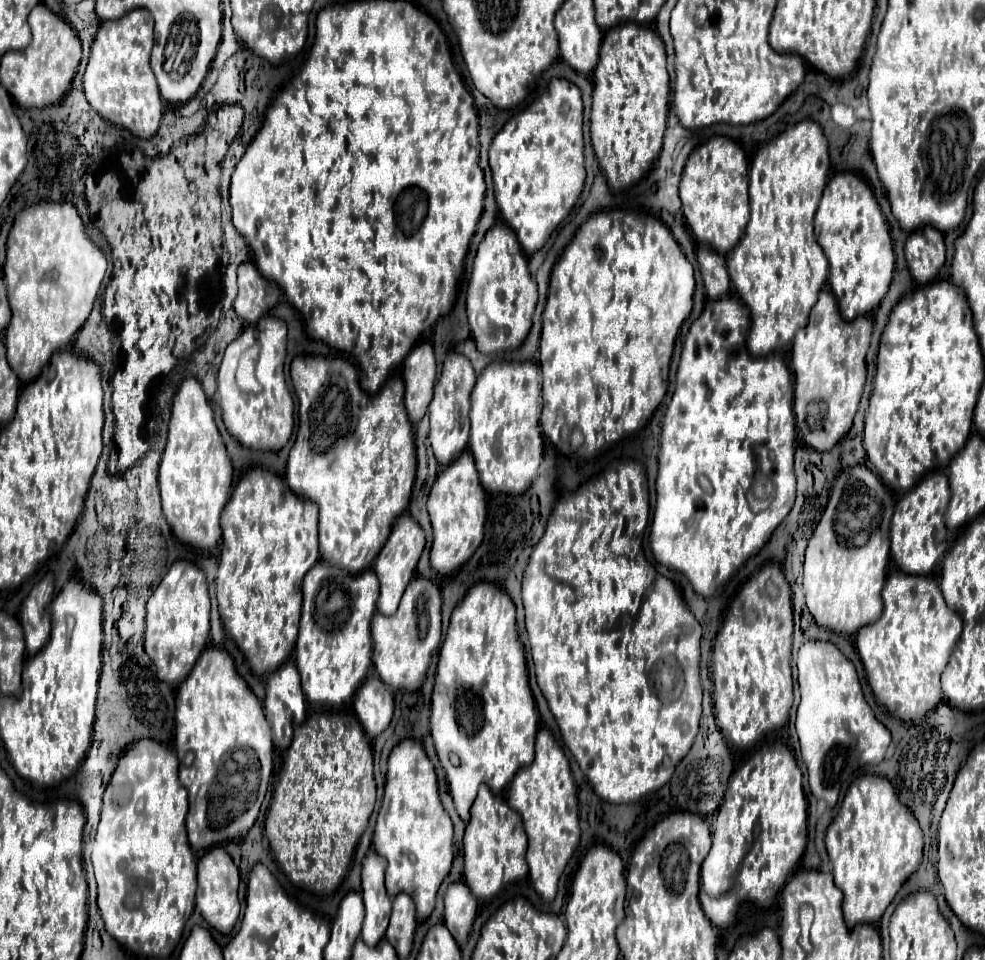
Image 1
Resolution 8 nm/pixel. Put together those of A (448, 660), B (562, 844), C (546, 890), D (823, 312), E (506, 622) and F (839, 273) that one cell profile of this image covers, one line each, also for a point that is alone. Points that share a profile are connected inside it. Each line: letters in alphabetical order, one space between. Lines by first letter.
A E
B C
D
F

